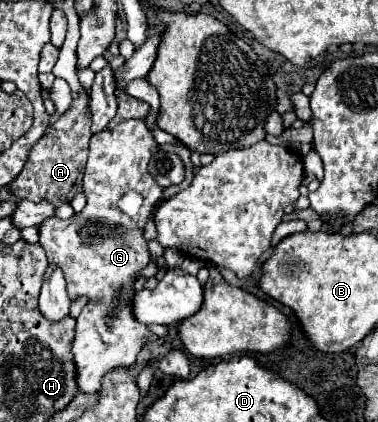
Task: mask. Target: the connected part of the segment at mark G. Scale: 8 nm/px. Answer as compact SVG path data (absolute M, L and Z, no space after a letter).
M123 121L113 131L105 129L91 137L89 143L89 161L83 175L83 193L87 197L87 205L81 213L63 221L57 217L45 219L39 227L39 243L47 253L49 263L55 263L63 269L67 287L71 291L83 291L81 295L89 297L89 303L83 307L77 319L77 335L73 343L73 357L77 365L79 389L83 393L99 391L103 377L119 367L135 365L137 355L155 335L149 325L139 323L133 313L133 295L135 295L135 279L149 265L149 247L145 239L145 225L153 205L161 199L163 187L159 187L153 177L147 173L147 165L159 145L149 133L145 121Z

